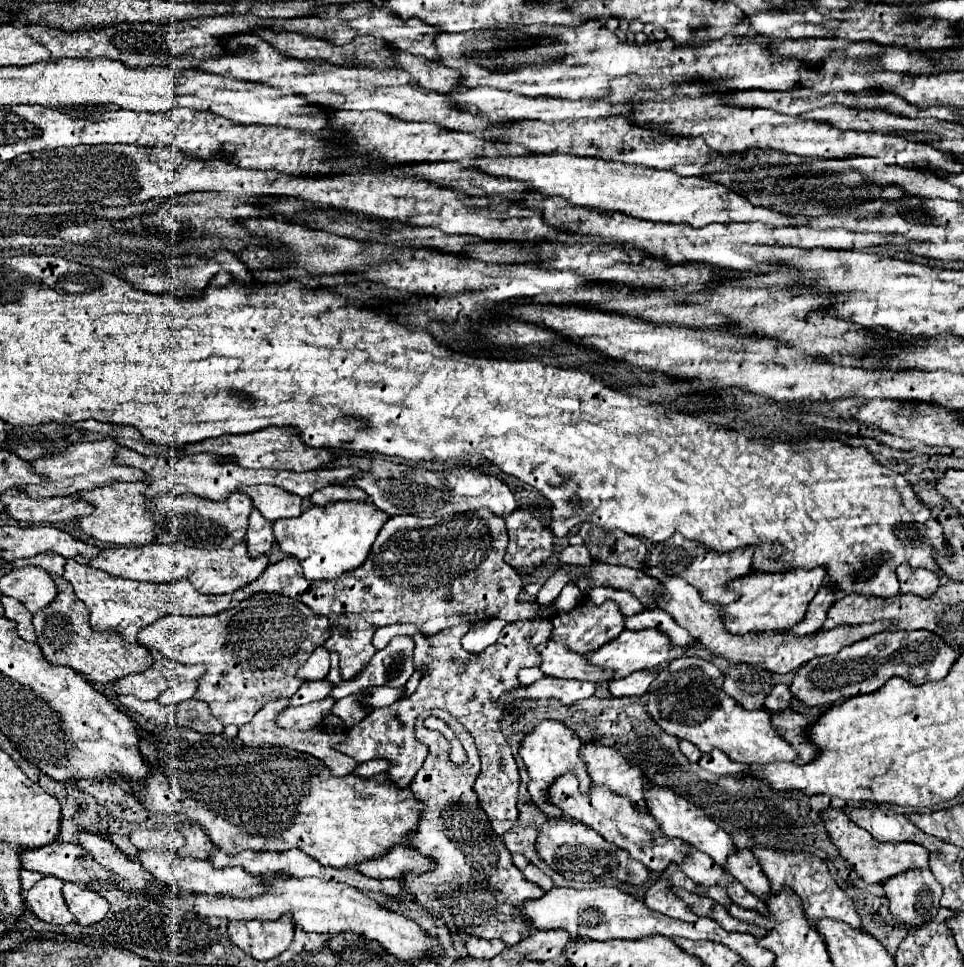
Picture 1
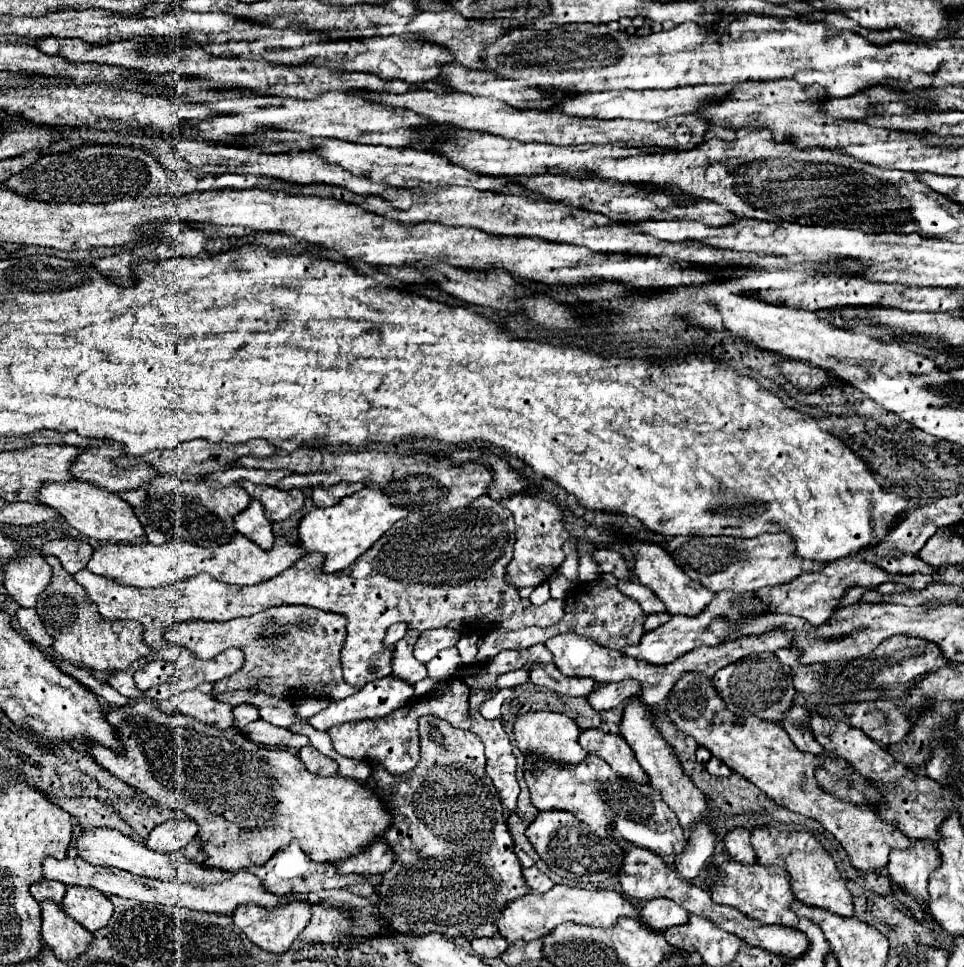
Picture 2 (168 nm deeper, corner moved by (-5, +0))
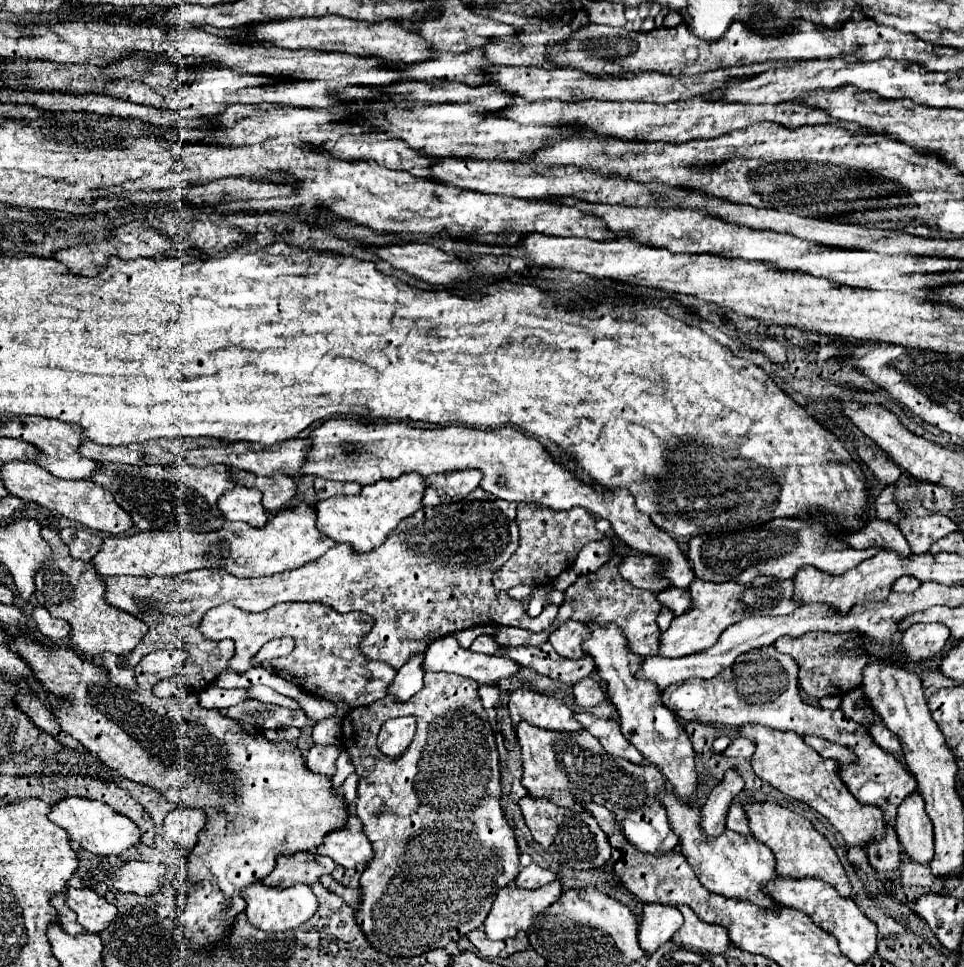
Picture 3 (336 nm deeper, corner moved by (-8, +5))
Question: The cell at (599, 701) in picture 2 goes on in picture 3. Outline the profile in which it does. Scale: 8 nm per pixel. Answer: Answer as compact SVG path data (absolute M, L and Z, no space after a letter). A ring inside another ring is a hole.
M584 679L582 683L574 685L574 697L576 697L576 703L580 707L594 707L594 705L604 703L606 691L598 681Z

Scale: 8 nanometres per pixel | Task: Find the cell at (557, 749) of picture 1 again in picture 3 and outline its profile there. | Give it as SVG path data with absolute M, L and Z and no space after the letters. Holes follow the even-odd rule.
M518 689L510 695L510 717L514 727L518 727L522 721L548 729L548 731L566 731L566 733L578 733L582 731L580 723L574 719L574 713L558 699L538 695L528 689Z

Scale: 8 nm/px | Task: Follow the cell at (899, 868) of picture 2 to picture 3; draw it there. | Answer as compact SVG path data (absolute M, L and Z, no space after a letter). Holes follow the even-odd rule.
M918 793L910 795L910 799L898 807L894 829L904 853L918 865L930 865L934 857L934 835L930 817L926 815L922 797Z

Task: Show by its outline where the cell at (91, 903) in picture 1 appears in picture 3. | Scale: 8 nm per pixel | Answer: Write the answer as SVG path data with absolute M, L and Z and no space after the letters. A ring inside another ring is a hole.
M70 887L66 891L66 905L78 915L78 923L88 933L104 931L116 917L116 907L88 887L82 889Z

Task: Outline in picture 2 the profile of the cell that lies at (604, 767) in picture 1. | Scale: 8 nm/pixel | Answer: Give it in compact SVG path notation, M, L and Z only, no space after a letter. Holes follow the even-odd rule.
M587 730L587 732L579 734L579 744L587 752L599 754L621 776L625 776L633 782L641 782L641 784L649 782L643 768L639 768L639 762L635 760L635 754L631 752L629 744L619 734L611 736L607 732Z

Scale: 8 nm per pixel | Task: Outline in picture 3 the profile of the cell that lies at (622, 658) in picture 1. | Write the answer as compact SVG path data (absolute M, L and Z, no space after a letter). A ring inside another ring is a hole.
M758 577L748 585L738 585L734 581L712 583L698 579L698 583L690 585L690 595L692 595L692 607L684 611L680 617L674 617L670 627L660 633L658 655L662 657L684 657L704 651L706 647L712 647L714 639L718 639L718 633L742 621L744 617L786 615L798 607L792 601L792 581L776 581L766 577Z

